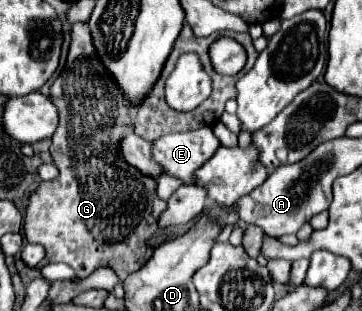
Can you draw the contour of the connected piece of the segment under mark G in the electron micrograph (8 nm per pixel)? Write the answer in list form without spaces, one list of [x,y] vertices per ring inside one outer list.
[[[74,22],[66,66],[50,86],[52,102],[60,112],[60,126],[52,136],[50,154],[60,174],[54,180],[40,182],[40,186],[30,194],[24,216],[24,236],[28,242],[46,248],[48,262],[64,262],[72,266],[80,278],[90,276],[102,262],[114,264],[112,270],[122,280],[134,270],[140,270],[142,264],[152,258],[146,240],[158,230],[156,220],[166,210],[166,202],[156,194],[156,180],[126,164],[118,154],[120,140],[126,134],[126,128],[132,126],[134,112],[134,106],[118,90],[120,88],[116,88],[116,82],[104,72],[104,64],[100,64],[100,58],[92,48],[88,22]]]

